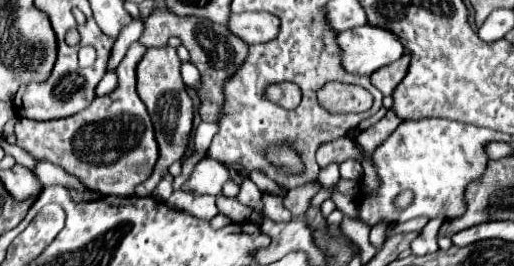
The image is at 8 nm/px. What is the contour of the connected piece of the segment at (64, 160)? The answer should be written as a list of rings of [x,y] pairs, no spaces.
[[[132,42],[116,68],[118,88],[106,96],[94,98],[94,102],[86,110],[74,114],[74,118],[62,118],[58,122],[30,122],[28,118],[18,118],[16,144],[38,160],[66,168],[90,190],[106,196],[132,196],[134,188],[152,174],[154,162],[158,160],[154,128],[136,92],[136,66],[144,54],[146,46]]]

